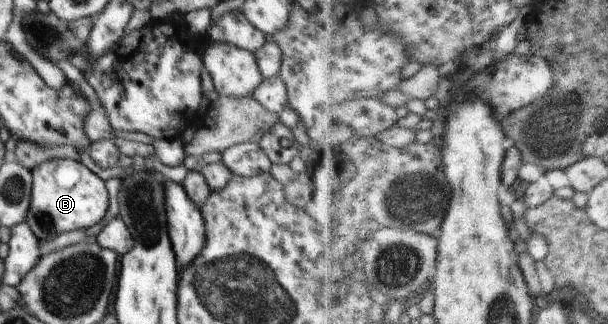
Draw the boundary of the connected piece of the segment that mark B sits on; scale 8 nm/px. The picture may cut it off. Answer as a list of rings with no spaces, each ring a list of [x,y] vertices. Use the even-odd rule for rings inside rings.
[[[50,159],[31,169],[31,173],[31,202],[25,220],[40,241],[52,240],[74,229],[88,229],[106,215],[109,205],[106,183],[82,162]]]

